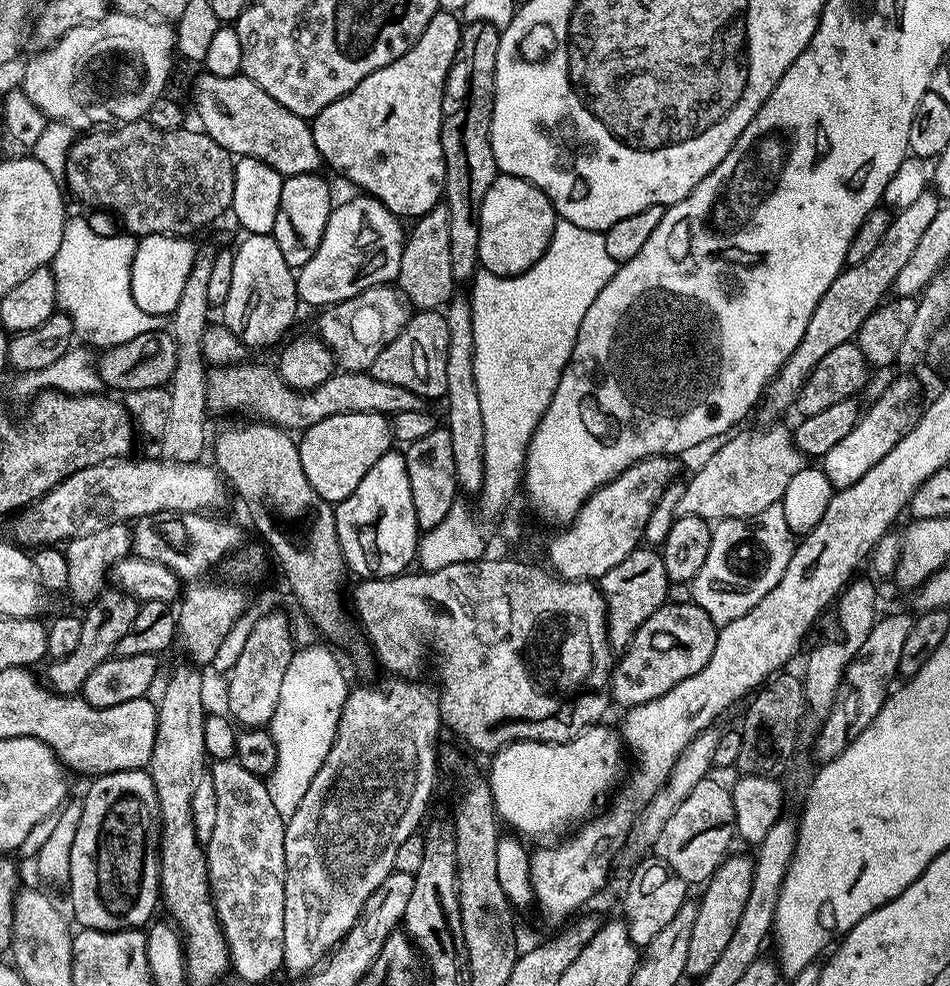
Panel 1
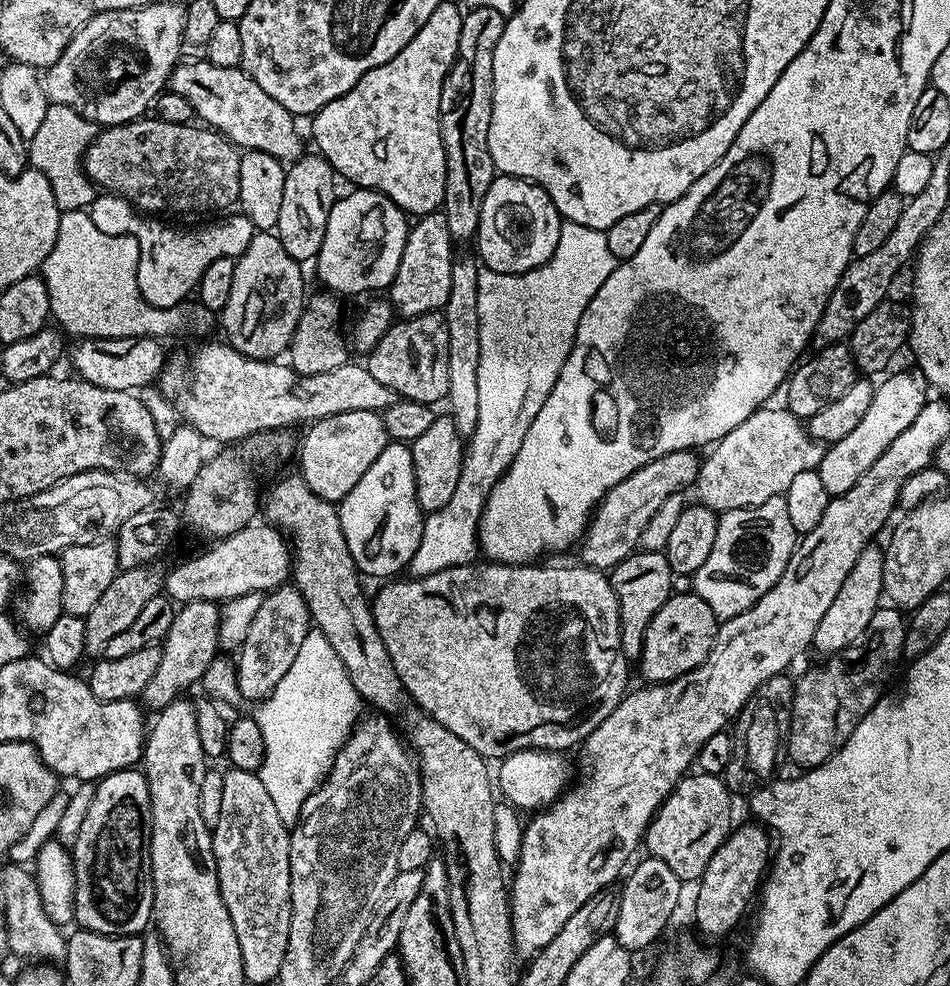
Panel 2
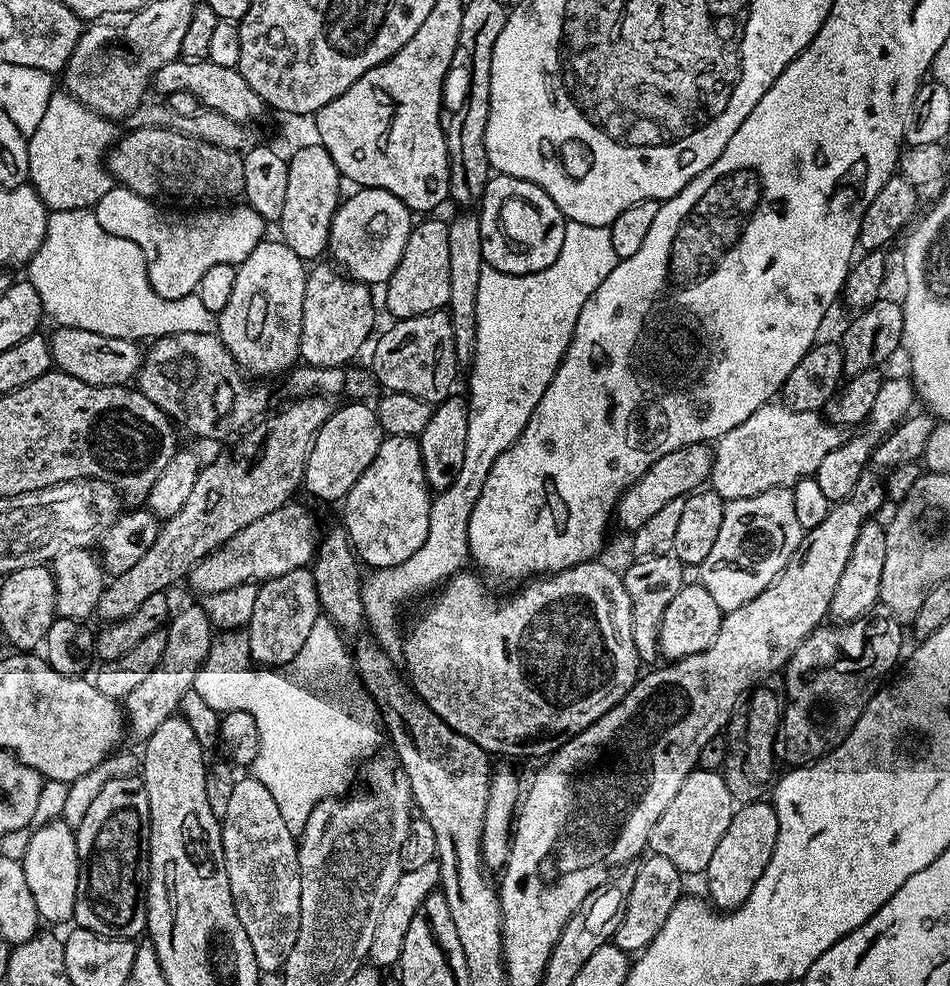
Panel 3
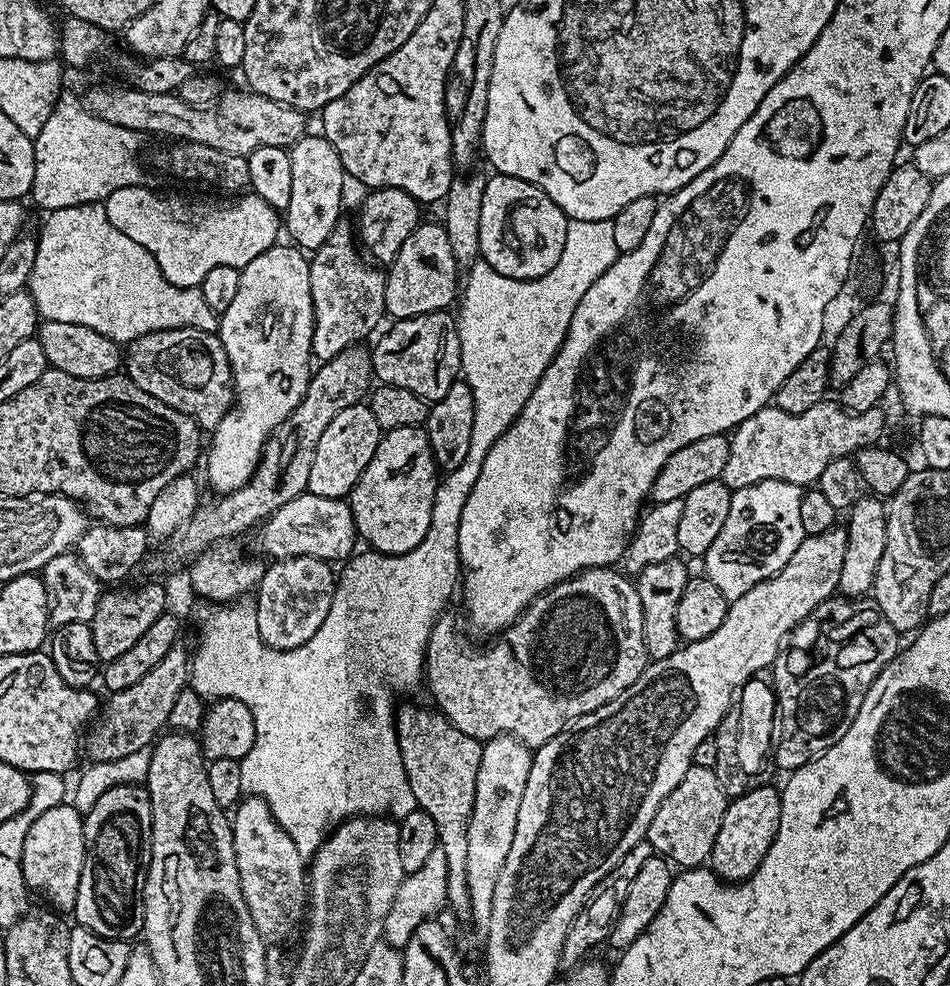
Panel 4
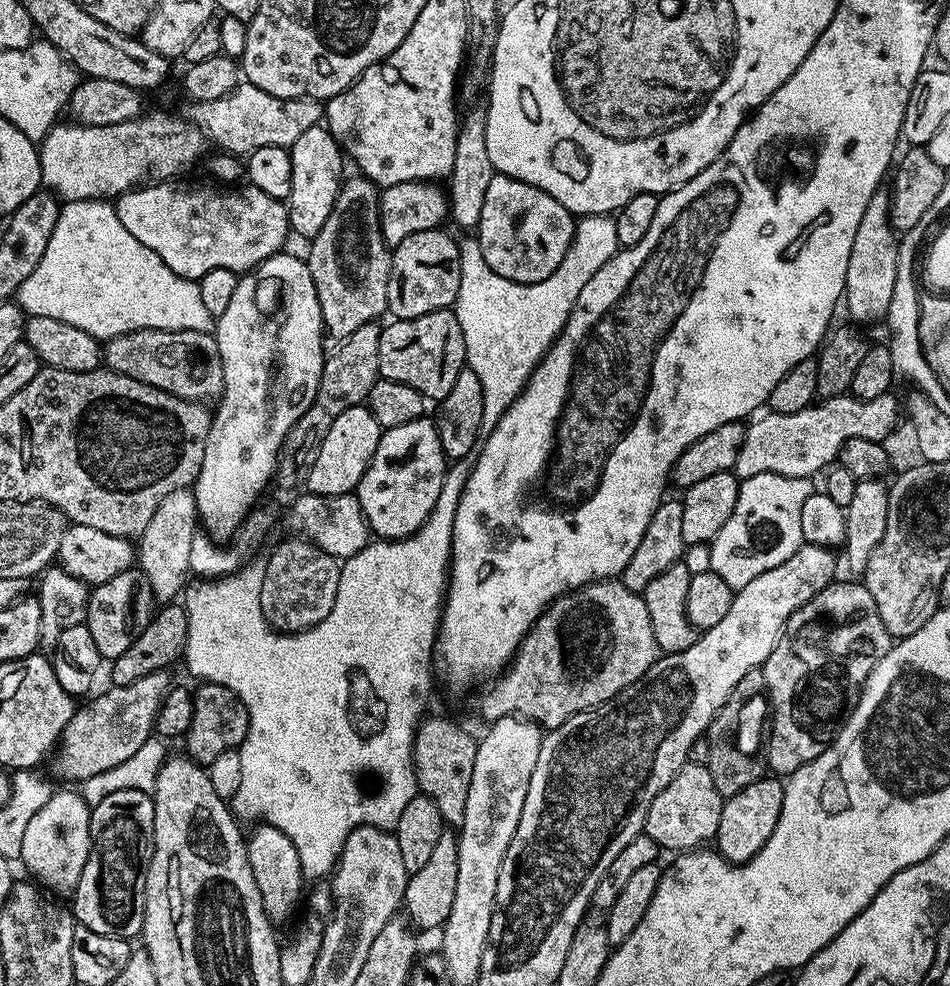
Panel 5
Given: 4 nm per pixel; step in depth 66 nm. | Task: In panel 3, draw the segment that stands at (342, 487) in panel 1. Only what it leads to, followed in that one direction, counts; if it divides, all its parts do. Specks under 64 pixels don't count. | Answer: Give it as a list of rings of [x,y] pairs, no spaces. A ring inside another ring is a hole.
[[[344,402],[341,408],[339,405],[318,430],[312,443],[304,471],[303,487],[306,492],[308,488],[309,494],[320,500],[343,501],[354,482],[362,478],[366,466],[374,462],[374,454],[378,454],[378,446],[384,437],[375,407],[364,402]]]

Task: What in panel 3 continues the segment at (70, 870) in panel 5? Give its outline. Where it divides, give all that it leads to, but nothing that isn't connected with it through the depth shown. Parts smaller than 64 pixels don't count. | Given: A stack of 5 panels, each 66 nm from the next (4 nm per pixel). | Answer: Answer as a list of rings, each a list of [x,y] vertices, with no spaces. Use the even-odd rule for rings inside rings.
[[[59,818],[32,830],[26,854],[21,860],[26,884],[34,897],[35,906],[45,923],[71,923],[75,919],[80,859],[77,856],[75,829]]]

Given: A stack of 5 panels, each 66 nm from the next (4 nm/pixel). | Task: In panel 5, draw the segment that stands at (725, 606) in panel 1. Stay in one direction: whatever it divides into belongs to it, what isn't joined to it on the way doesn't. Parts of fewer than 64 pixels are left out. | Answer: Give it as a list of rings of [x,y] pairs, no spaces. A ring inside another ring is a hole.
[[[754,474],[740,480],[738,502],[734,514],[726,518],[726,526],[710,542],[712,549],[711,571],[723,578],[726,586],[739,590],[746,582],[754,582],[758,574],[774,570],[799,550],[802,538],[802,506],[814,491],[813,481],[807,476],[782,474]]]

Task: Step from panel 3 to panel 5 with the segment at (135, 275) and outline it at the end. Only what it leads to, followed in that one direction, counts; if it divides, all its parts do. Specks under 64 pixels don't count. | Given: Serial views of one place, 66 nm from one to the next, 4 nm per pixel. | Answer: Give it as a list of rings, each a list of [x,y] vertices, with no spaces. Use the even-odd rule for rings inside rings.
[[[107,199],[67,201],[61,207],[46,254],[42,254],[42,262],[38,262],[38,266],[34,266],[34,274],[22,282],[14,300],[28,316],[70,322],[70,326],[86,330],[86,334],[101,342],[110,341],[118,334],[147,328],[199,332],[212,332],[214,328],[214,318],[202,302],[199,283],[174,274],[174,270],[170,270],[170,266],[166,266],[166,262],[162,262],[150,246],[142,246],[142,242],[138,242],[138,238],[122,226],[115,207]]]

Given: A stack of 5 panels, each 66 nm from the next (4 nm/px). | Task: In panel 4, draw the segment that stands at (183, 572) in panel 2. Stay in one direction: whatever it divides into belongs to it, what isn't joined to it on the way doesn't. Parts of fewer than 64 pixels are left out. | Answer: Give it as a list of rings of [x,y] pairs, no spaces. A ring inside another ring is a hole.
[[[310,491],[302,493],[298,498],[290,498],[290,502],[286,502],[286,506],[274,510],[272,516],[259,525],[258,531],[260,531],[260,548],[265,553],[260,552],[265,557],[272,556],[268,558],[273,561],[289,560],[295,556],[309,556],[310,558],[318,558],[329,562],[337,562],[336,560],[344,562],[353,555],[354,549],[357,547],[355,544],[358,544],[354,514],[347,499],[322,498]]]

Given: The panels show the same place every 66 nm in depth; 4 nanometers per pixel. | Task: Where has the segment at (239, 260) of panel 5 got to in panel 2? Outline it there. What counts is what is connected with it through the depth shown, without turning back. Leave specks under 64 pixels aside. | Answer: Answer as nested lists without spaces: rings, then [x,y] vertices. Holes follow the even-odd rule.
[[[111,194],[97,195],[91,207],[87,209],[89,218],[102,230],[102,234],[111,236],[132,236],[138,242],[140,257],[138,258],[138,290],[142,298],[150,306],[155,308],[174,308],[183,305],[184,299],[188,295],[197,291],[202,274],[214,258],[238,258],[250,246],[252,237],[256,235],[257,229],[250,222],[250,218],[243,214],[228,216],[225,220],[216,220],[213,224],[204,224],[201,228],[171,228],[168,224],[163,224],[163,219],[149,218],[133,208],[132,203],[123,200],[120,196]]]

